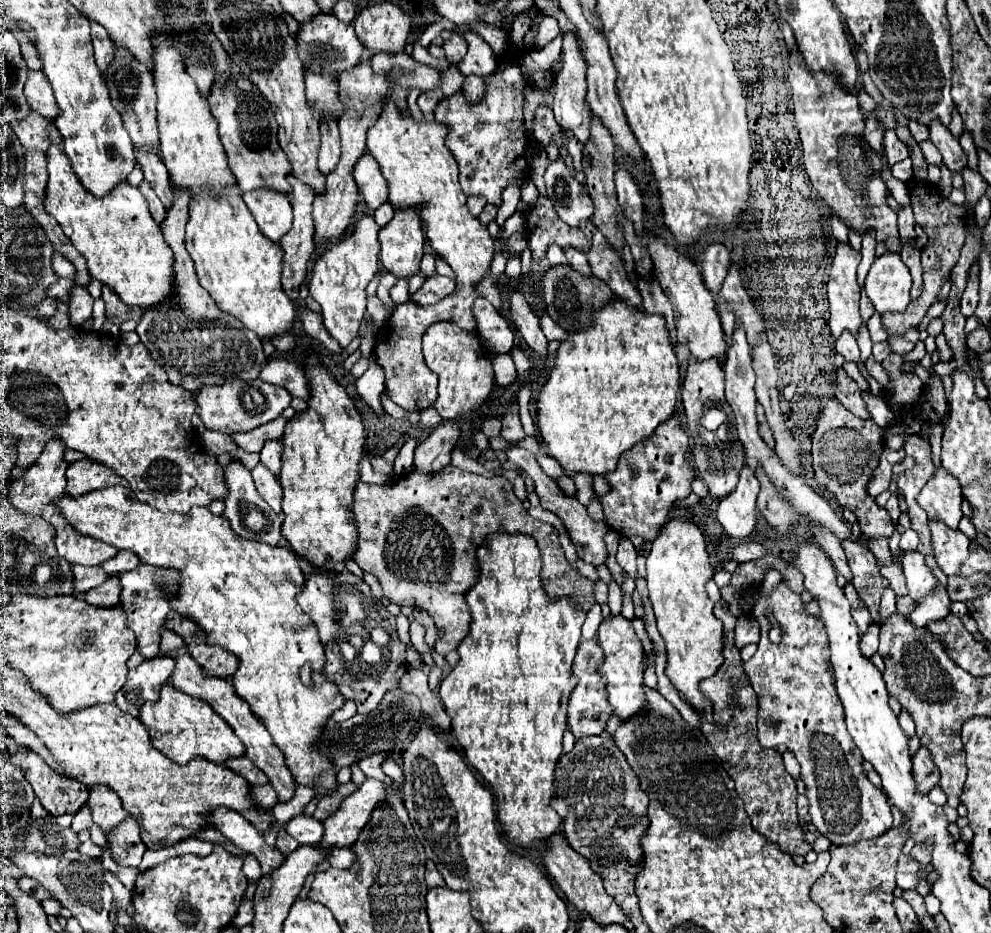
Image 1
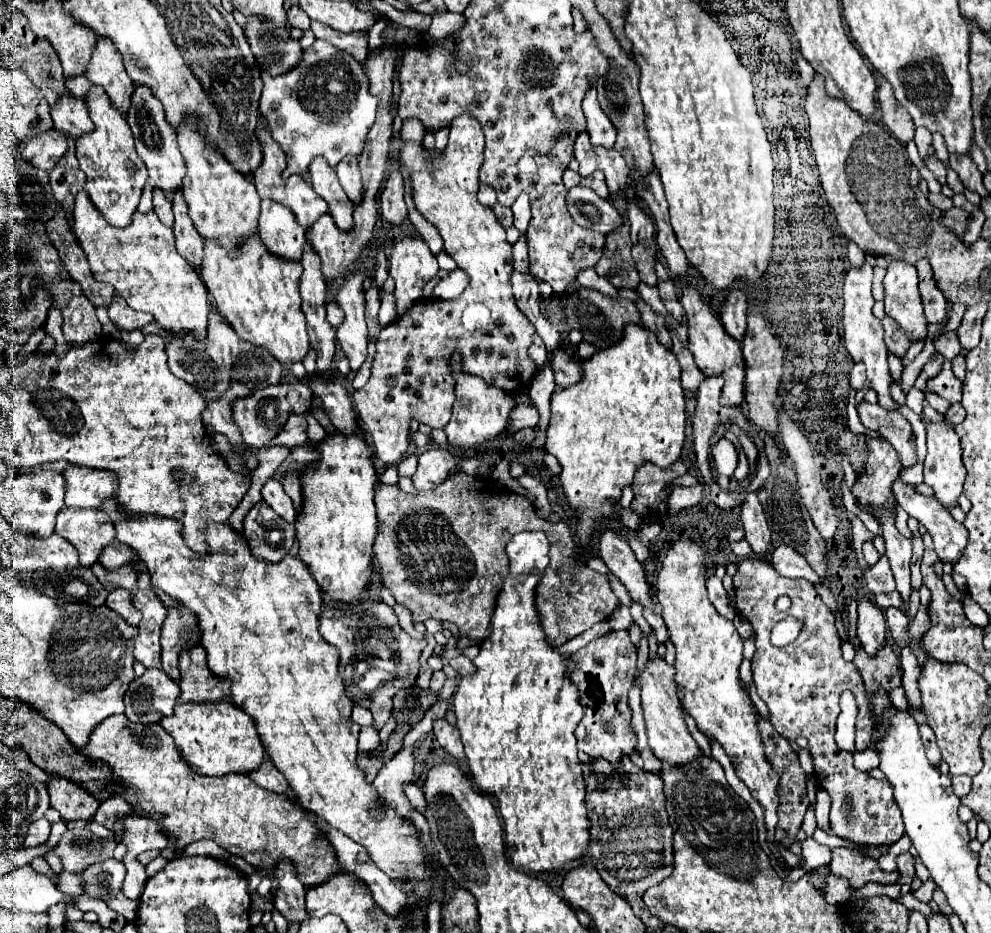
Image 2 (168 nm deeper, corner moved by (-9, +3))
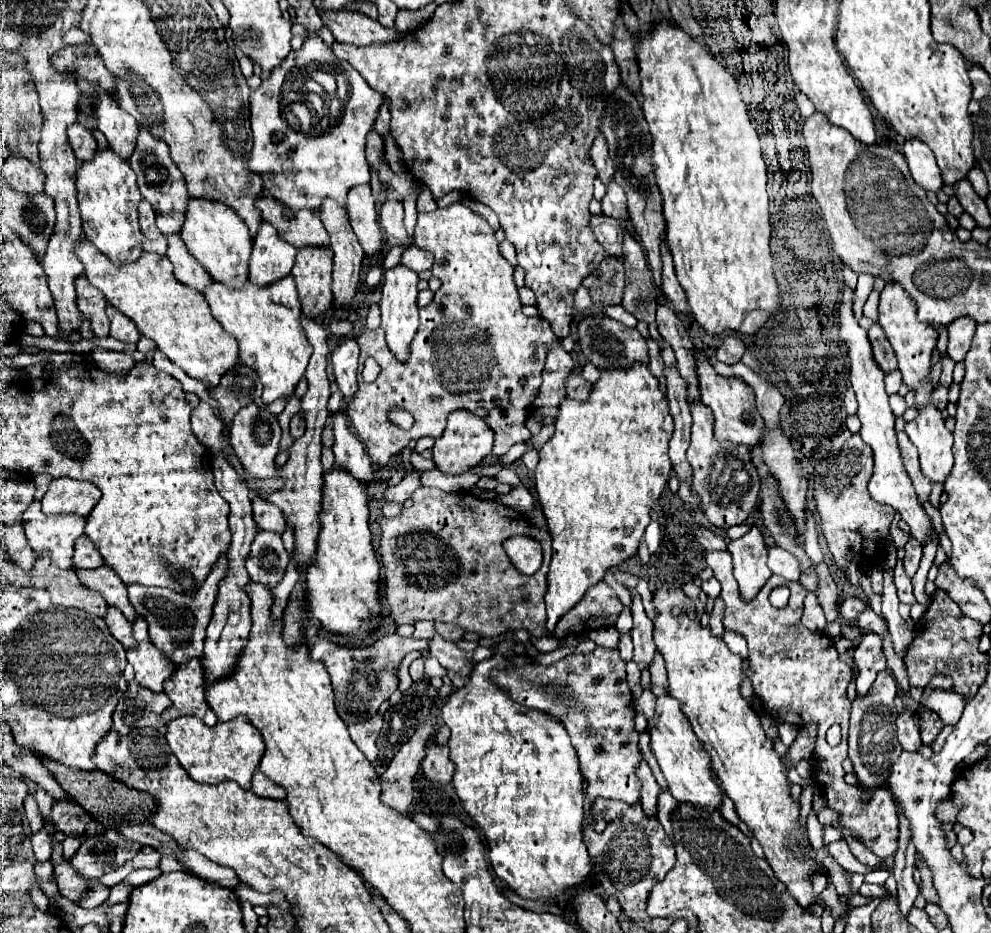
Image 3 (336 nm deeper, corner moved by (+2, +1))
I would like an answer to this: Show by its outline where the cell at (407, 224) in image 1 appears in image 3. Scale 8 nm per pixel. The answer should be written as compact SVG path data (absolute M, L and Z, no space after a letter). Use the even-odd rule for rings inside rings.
M397 264L395 268L385 272L385 282L381 286L381 300L379 300L379 306L381 306L381 328L385 332L385 340L387 340L389 350L393 352L393 356L399 362L407 362L411 340L413 340L413 336L415 336L415 332L419 328L417 282L419 282L417 272Z

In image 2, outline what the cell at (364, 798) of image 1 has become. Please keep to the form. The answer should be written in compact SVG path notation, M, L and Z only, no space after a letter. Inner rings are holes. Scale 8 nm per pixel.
M402 748L400 752L394 754L394 758L390 758L382 766L376 780L372 782L374 790L378 792L378 804L370 810L370 814L380 820L386 814L386 806L392 806L398 816L406 818L410 810L410 802L402 790L402 784L412 780L414 780L412 748Z

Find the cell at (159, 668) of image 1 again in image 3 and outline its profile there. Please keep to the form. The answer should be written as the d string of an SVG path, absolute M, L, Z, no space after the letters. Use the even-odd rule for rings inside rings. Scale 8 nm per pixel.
M147 688L137 690L135 700L121 700L113 712L113 728L119 736L127 736L135 728L155 728L163 710L171 706L165 692L149 692Z

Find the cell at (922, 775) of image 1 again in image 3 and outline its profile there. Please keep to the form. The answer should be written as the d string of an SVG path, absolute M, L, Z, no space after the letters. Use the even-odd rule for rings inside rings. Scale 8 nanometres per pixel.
M901 710L897 714L897 738L903 750L915 752L921 746L921 736L919 736L919 726L915 722L915 716L909 710Z

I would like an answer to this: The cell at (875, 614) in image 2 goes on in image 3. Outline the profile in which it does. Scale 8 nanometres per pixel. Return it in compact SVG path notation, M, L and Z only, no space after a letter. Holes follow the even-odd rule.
M865 634L861 644L855 648L853 660L859 668L857 696L865 696L881 670L887 670L885 654L881 650L881 638L877 634Z

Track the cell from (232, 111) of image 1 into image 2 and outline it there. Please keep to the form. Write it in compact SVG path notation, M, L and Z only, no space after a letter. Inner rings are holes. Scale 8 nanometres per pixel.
M260 114L260 122L258 122L258 128L256 128L256 138L260 142L260 148L262 148L262 162L260 166L252 172L252 180L254 180L254 186L260 194L260 198L272 198L284 206L288 206L296 220L304 226L304 228L310 228L316 218L320 218L320 214L326 214L328 212L328 204L312 190L310 182L306 180L304 174L292 174L292 176L284 176L284 170L286 170L286 154L284 150L278 146L278 142L272 138L270 130L268 130L268 120Z

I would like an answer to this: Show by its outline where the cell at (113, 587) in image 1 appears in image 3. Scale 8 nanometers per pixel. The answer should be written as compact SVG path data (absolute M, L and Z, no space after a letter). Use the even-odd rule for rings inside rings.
M109 608L105 624L107 624L109 632L125 646L125 650L137 648L137 640L133 638L131 624L125 620L125 616L121 616L121 612L117 612L117 608Z

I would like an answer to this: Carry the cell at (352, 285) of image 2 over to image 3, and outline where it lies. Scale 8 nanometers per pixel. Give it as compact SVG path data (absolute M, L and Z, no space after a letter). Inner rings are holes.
M345 338L341 346L333 352L331 360L335 382L339 384L339 390L343 392L343 402L347 406L357 394L357 360L359 360L357 342L353 338Z

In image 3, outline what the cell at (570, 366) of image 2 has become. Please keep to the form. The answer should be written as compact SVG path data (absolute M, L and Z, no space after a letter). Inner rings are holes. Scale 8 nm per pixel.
M575 368L567 380L567 396L573 398L573 400L579 400L579 402L585 402L589 398L589 392L591 392L593 384L587 382L581 372Z

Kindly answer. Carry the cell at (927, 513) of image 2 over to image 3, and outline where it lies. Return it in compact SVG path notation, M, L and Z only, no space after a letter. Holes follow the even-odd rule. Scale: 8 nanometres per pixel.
M845 288L843 292L843 304L839 310L839 330L841 330L841 338L845 340L847 348L849 348L849 364L851 364L851 384L859 402L859 420L861 420L861 438L863 442L867 442L873 448L873 456L875 456L875 470L873 476L869 480L869 494L873 500L881 502L881 504L889 504L893 506L897 512L901 512L903 520L909 524L911 528L911 536L917 538L921 544L929 544L931 540L931 518L927 516L925 508L917 502L917 494L913 490L913 484L905 472L903 466L903 458L901 458L901 450L897 444L897 436L895 436L895 416L889 408L889 396L885 392L885 384L883 378L885 374L881 374L881 368L877 368L877 364L873 364L873 352L871 352L871 344L867 338L867 330L863 330L857 320L853 318L853 310L851 310L851 300L853 300L853 292L849 288Z

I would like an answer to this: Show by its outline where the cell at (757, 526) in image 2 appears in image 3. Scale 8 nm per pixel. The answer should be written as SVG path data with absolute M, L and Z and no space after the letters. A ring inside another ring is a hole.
M753 526L749 534L729 542L727 550L733 556L733 576L739 584L741 598L745 602L751 602L771 576L771 570L767 568L765 560L767 548L759 528Z

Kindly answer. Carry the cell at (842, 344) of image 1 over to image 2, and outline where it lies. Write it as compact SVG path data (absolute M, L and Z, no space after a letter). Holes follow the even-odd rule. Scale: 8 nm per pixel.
M854 362L854 368L852 368L852 372L850 372L850 384L852 384L856 390L860 390L862 384L864 384L864 380L866 380L864 364L862 364L862 362Z

